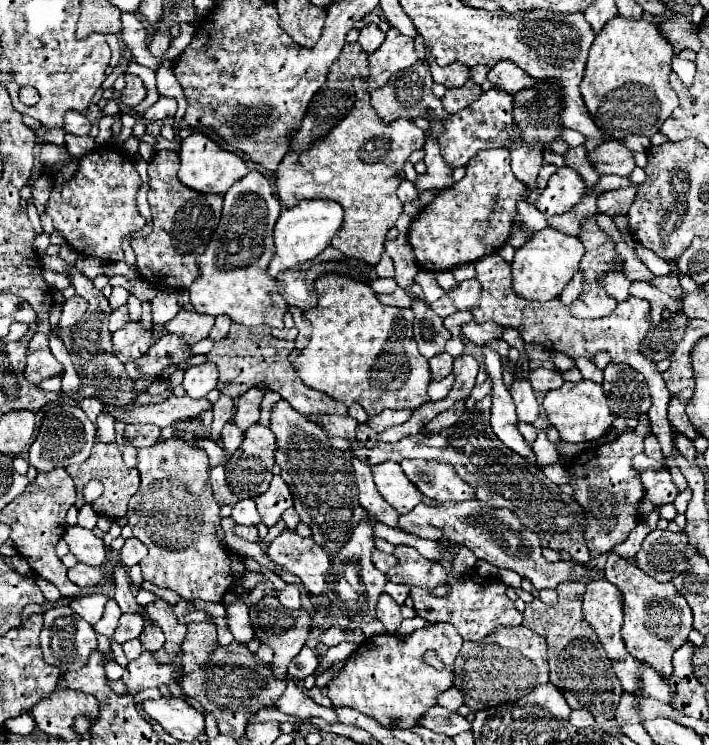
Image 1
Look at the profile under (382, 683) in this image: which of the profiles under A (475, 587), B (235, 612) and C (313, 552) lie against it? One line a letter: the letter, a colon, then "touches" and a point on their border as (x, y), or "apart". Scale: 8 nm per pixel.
A: touches (449, 624)
B: apart
C: apart

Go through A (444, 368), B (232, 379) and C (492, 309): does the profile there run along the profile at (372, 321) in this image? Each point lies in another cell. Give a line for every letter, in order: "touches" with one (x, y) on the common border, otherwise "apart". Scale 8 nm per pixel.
A: touches (429, 370)
B: touches (322, 392)
C: apart

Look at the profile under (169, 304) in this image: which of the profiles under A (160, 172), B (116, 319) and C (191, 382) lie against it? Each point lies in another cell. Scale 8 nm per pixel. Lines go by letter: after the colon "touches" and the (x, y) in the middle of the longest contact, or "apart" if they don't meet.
A: touches (168, 288)
B: apart
C: apart

